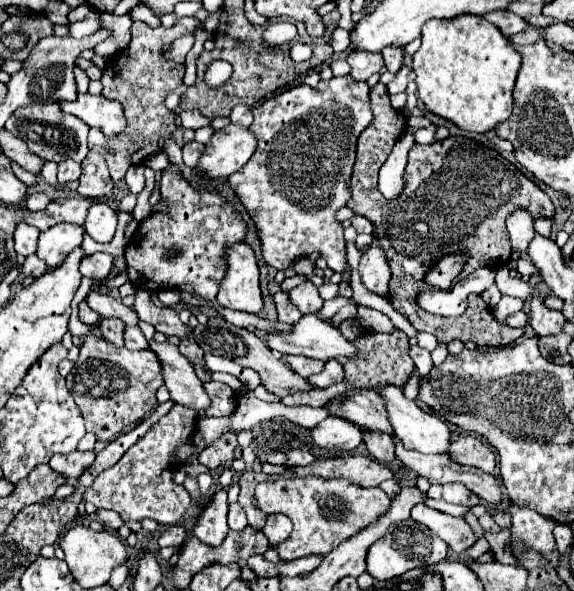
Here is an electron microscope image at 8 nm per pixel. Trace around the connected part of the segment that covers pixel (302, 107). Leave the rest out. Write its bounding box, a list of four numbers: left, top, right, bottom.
[229,76,373,272]

